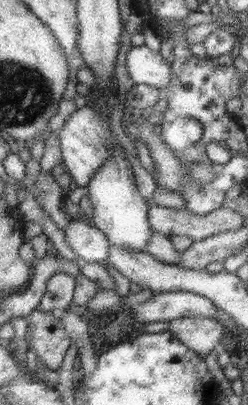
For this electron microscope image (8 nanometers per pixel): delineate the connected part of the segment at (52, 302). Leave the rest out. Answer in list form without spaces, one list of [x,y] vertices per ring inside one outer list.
[[[65,272],[54,274],[46,283],[46,292],[39,302],[39,309],[60,315],[75,302],[77,284],[76,276]]]

